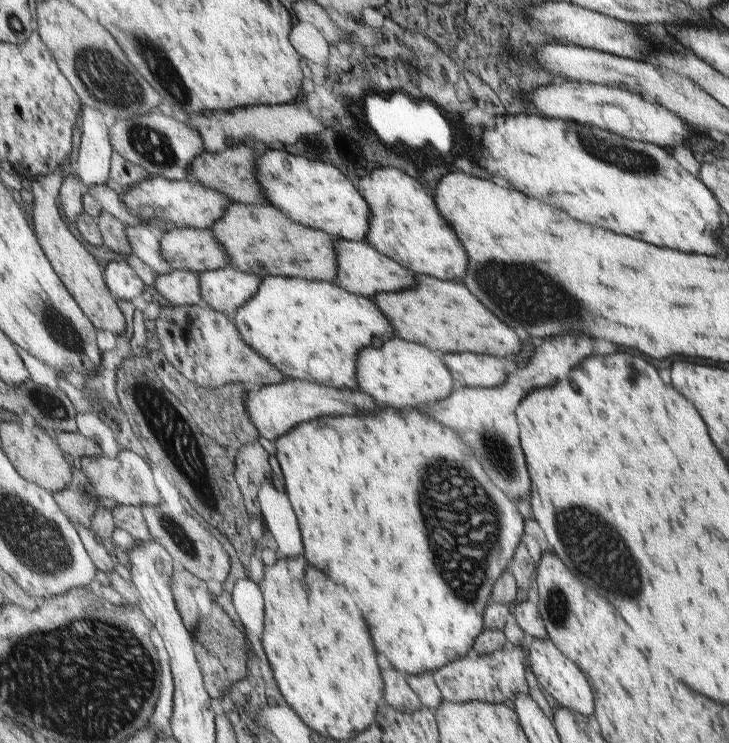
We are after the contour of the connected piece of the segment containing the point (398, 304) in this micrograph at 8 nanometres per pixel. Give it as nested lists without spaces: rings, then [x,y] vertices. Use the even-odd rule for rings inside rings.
[[[415,274],[412,287],[397,292],[377,292],[371,301],[390,321],[393,336],[418,342],[442,356],[446,353],[475,353],[503,359],[520,350],[521,344],[513,329],[501,324],[490,309],[483,308],[479,300],[457,282]]]

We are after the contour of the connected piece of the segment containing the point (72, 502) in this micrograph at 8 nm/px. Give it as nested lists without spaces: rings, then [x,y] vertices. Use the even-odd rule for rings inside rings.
[[[82,467],[73,469],[72,483],[67,488],[52,494],[65,516],[71,516],[71,520],[87,528],[91,526],[99,496]]]

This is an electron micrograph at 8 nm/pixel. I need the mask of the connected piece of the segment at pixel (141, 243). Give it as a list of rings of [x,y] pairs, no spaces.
[[[147,225],[127,226],[133,254],[155,270],[156,274],[171,273],[171,265],[164,259],[160,234]]]

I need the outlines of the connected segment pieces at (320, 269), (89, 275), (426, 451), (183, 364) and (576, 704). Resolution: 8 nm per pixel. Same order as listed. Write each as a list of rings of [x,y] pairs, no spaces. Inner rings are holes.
[[[237,202],[231,203],[225,211],[221,219],[215,221],[211,230],[217,239],[222,242],[228,258],[230,266],[234,269],[249,273],[250,275],[260,276],[262,279],[267,276],[291,276],[301,277],[310,281],[329,281],[336,280],[338,273],[338,256],[333,242],[339,242],[339,239],[317,229],[312,229],[285,216],[275,205],[269,202],[263,202],[259,205],[246,205]]]
[[[53,212],[37,216],[36,228],[39,240],[46,251],[46,255],[50,257],[51,264],[54,265],[54,269],[62,277],[66,287],[75,297],[75,300],[78,300],[79,306],[94,322],[96,328],[111,331],[116,335],[123,334],[125,328],[127,328],[125,316],[123,316],[119,304],[115,302],[116,298],[111,292],[110,286],[106,283],[106,274],[103,274],[103,270],[99,268],[95,256],[75,238],[75,234],[67,228],[63,218],[57,220],[57,216]]]
[[[381,406],[381,408],[375,409],[372,413],[353,413],[352,415],[321,417],[313,419],[312,421],[307,421],[306,423],[298,424],[298,426],[295,427],[294,430],[291,430],[291,432],[287,435],[283,435],[281,438],[277,439],[275,441],[275,446],[277,448],[278,460],[285,478],[284,482],[286,491],[288,492],[295,512],[297,512],[297,516],[299,516],[299,522],[301,522],[301,530],[303,530],[303,538],[305,538],[305,548],[307,548],[305,556],[311,560],[311,564],[315,564],[317,568],[323,568],[323,572],[331,572],[331,574],[335,574],[335,576],[339,578],[339,584],[343,584],[343,586],[355,586],[357,590],[363,590],[363,602],[365,602],[365,604],[363,604],[363,610],[361,610],[361,612],[367,612],[367,620],[371,620],[371,632],[375,632],[375,644],[379,644],[379,654],[385,654],[385,656],[391,660],[391,664],[393,664],[397,670],[401,670],[400,672],[405,676],[416,675],[425,671],[434,672],[438,668],[445,667],[446,664],[453,663],[454,660],[460,659],[467,654],[471,654],[473,644],[475,640],[477,640],[477,636],[483,632],[483,612],[485,606],[487,605],[487,601],[489,601],[490,592],[492,591],[492,588],[499,576],[508,570],[509,564],[514,556],[516,546],[520,543],[519,538],[521,538],[521,534],[523,534],[523,520],[521,520],[521,516],[519,516],[519,512],[517,512],[515,504],[513,504],[509,498],[505,498],[505,494],[501,494],[501,490],[499,490],[499,488],[495,488],[495,486],[489,482],[489,478],[485,478],[481,464],[473,458],[473,454],[471,454],[471,452],[469,452],[469,448],[461,442],[461,438],[459,438],[455,432],[451,432],[449,428],[445,428],[445,426],[437,424],[431,416],[427,416],[427,413],[420,411],[415,407],[399,410],[393,407]],[[447,460],[455,460],[455,462],[457,462],[457,466],[459,466],[461,470],[465,470],[471,478],[475,478],[477,482],[475,482],[475,480],[471,480],[471,478],[469,478],[465,472],[461,472],[461,470],[441,470],[441,472],[433,474],[433,466],[435,466],[435,464],[441,464],[441,462],[447,462]],[[447,548],[449,548],[449,556],[447,556],[447,558],[449,558],[449,560],[447,560],[449,574],[441,572],[441,570],[445,570],[445,552],[447,552]],[[419,560],[429,560],[429,562],[425,562],[425,564],[423,564],[423,568],[421,568],[423,576],[425,576],[425,572],[427,572],[427,574],[431,574],[431,578],[437,574],[437,576],[439,576],[439,580],[443,580],[443,584],[439,582],[439,590],[437,590],[437,588],[431,588],[431,592],[429,592],[429,590],[425,590],[425,586],[423,586],[423,588],[421,588],[421,592],[419,592]],[[441,594],[443,594],[445,602],[449,602],[449,606],[455,606],[455,608],[453,608],[453,610],[455,610],[453,614],[437,612],[439,608],[433,608],[433,606],[437,606],[437,602],[441,602]]]
[[[204,304],[163,306],[155,320],[155,328],[153,336],[160,344],[159,350],[178,367],[179,372],[200,388],[214,391],[231,382],[260,388],[287,380],[271,361],[246,343],[234,321]]]
[[[549,638],[528,640],[528,652],[530,667],[539,686],[559,706],[568,708],[573,712],[583,713],[587,716],[594,714],[594,694],[588,684],[586,675],[581,672],[576,664],[573,664],[571,660],[563,656]]]

